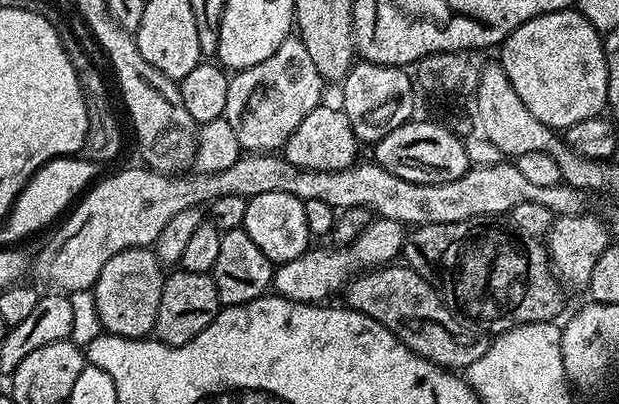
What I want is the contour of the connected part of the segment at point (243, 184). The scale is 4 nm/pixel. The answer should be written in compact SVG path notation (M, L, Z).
M247 152L235 163L230 164L229 168L225 168L224 171L217 171L212 174L193 172L190 173L191 176L158 174L156 170L148 170L142 165L136 164L136 166L129 167L128 170L119 170L116 174L109 175L108 178L100 177L74 203L70 213L58 223L58 226L60 225L59 231L48 240L47 247L36 258L33 258L33 270L36 270L41 277L48 278L55 285L52 287L56 291L91 290L97 276L101 276L101 268L105 268L105 264L110 258L117 256L117 252L125 252L129 248L137 248L138 246L154 247L165 228L165 224L169 224L169 220L173 220L173 216L177 216L177 212L194 210L214 199L233 196L234 194L249 199L261 192L289 192L289 196L297 196L304 203L309 200L322 200L323 203L334 206L336 211L339 212L355 207L366 207L367 210L374 212L378 217L397 220L404 224L410 224L412 227L424 226L425 224L453 224L454 222L464 222L470 218L507 216L510 215L513 208L517 208L517 204L525 204L526 202L545 204L545 208L549 208L552 215L555 216L575 216L582 211L579 209L582 208L583 198L585 198L584 191L575 190L572 186L566 184L542 186L539 182L530 182L527 179L526 172L518 170L515 166L472 165L460 178L449 180L445 184L413 184L409 180L401 180L401 176L393 176L393 172L381 168L374 161L362 162L360 161L354 166L337 172L317 172L316 170L297 168L297 164L289 164L287 158L275 152Z

